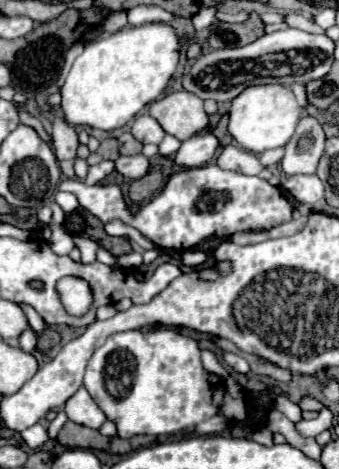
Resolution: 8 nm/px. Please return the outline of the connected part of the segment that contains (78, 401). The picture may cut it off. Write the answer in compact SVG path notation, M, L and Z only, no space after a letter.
M82 386L76 390L76 394L72 398L68 398L68 402L64 404L64 412L68 414L68 418L80 426L88 426L98 430L102 426L102 422L106 420L104 412L98 408L98 404L90 398L88 390Z

